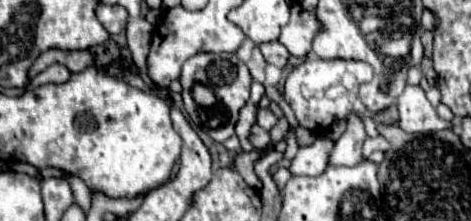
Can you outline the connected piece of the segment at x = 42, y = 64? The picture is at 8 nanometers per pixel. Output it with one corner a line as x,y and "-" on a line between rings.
50,49
50,51
42,53
36,59
36,63
30,69
30,77
38,75
40,71
44,71
52,63
64,63
70,71
82,71
88,65
94,65
94,61
96,61
94,51
58,51
58,49

